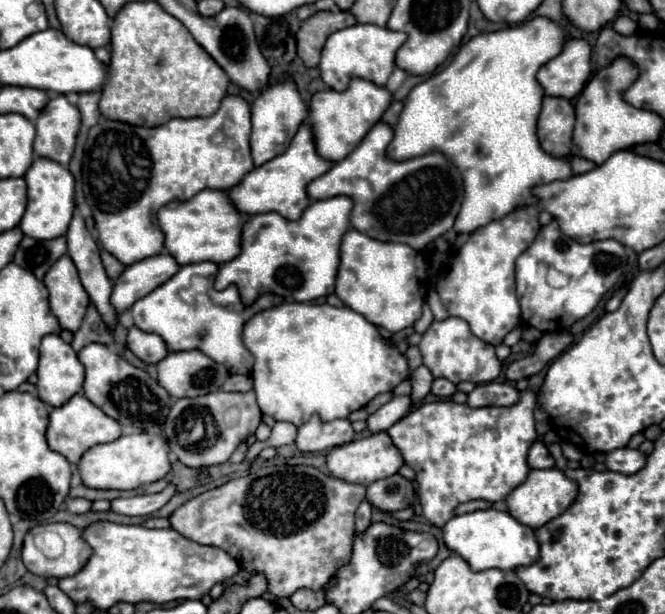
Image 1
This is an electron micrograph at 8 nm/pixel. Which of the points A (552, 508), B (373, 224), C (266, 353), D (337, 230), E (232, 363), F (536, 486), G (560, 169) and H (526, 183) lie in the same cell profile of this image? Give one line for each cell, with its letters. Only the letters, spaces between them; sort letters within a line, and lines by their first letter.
A F
B
C
D
E
G H

